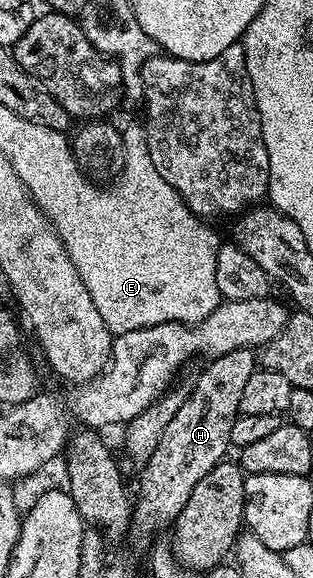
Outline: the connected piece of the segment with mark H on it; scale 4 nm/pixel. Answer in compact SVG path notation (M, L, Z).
M234 349L229 351L229 355L210 358L207 365L199 373L199 378L195 381L195 386L190 386L185 403L181 403L181 408L177 410L177 415L173 415L169 427L165 427L165 435L161 435L157 448L153 450L153 455L141 467L143 473L139 477L139 498L136 496L133 501L133 525L143 533L155 533L163 524L174 523L181 515L181 507L189 503L189 495L193 495L193 487L213 471L219 462L228 456L227 449L232 448L229 439L229 431L233 431L233 423L240 420L241 414L239 404L241 394L245 392L245 386L249 384L249 379L257 372L257 353L253 349Z

